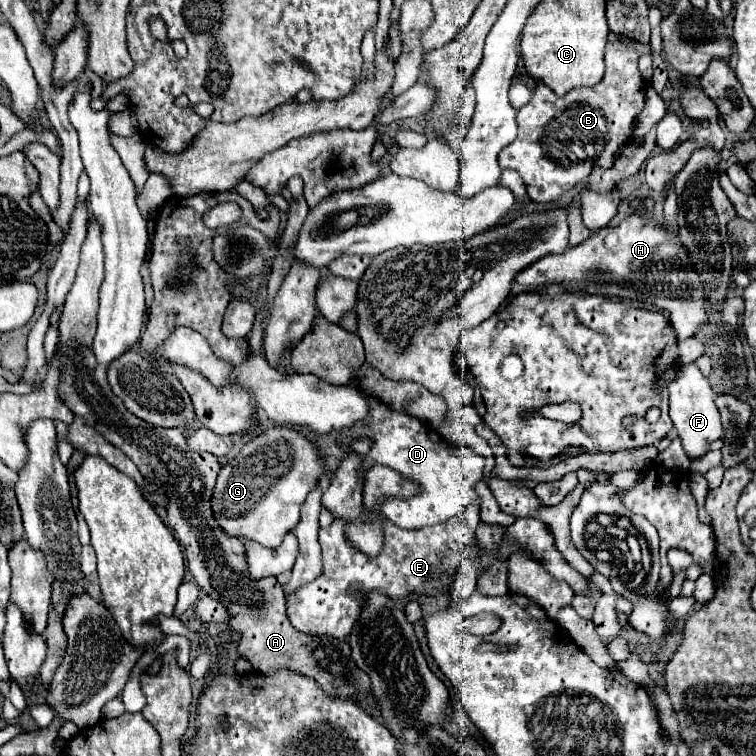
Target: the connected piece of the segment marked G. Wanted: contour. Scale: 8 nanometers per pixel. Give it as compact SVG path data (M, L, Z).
M273 425L243 443L241 451L221 469L211 497L213 515L229 535L275 549L285 533L299 523L299 509L323 473L325 457L315 441L309 441L295 427Z

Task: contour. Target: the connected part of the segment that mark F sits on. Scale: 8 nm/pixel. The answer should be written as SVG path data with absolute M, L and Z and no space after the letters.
M695 363L683 365L677 371L677 377L667 385L667 389L669 389L669 417L673 421L673 427L683 443L685 453L691 459L697 459L707 453L707 445L711 441L721 437L721 419L719 419L719 411L713 403L715 393Z

